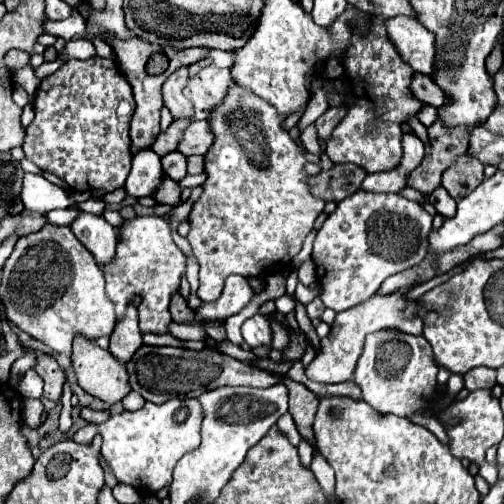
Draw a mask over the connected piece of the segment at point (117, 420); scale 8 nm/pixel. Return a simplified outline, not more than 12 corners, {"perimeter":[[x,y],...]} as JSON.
{"perimeter":[[146,402],[89,424],[122,484],[172,484],[176,462],[200,446],[200,402]]}

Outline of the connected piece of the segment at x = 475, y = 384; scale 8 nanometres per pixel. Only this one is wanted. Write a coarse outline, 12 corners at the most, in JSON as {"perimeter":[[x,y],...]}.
{"perimeter":[[472,368],[464,374],[470,392],[494,388],[496,370]]}

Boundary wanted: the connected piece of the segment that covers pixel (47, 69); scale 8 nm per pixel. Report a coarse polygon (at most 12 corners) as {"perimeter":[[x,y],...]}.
{"perimeter":[[66,61],[44,62],[35,70],[35,76],[42,80],[53,74]]}

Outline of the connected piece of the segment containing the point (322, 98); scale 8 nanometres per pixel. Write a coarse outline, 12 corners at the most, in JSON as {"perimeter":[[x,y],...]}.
{"perimeter":[[324,88],[310,96],[298,122],[300,130],[314,124],[328,110]]}

